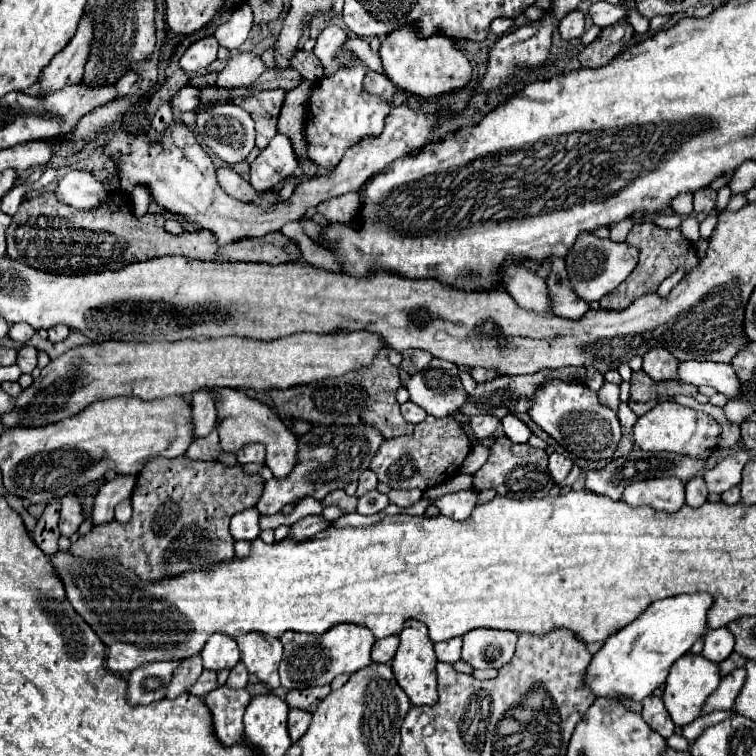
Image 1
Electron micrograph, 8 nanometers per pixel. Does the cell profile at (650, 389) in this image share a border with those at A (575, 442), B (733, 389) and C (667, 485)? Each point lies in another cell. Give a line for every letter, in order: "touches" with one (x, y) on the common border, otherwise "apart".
A: apart
B: touches (689, 383)
C: apart

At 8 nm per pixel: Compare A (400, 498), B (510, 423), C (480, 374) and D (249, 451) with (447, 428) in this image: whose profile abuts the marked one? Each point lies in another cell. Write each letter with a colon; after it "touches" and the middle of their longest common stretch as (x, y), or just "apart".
A: touches (408, 488)
B: apart
C: apart
D: apart

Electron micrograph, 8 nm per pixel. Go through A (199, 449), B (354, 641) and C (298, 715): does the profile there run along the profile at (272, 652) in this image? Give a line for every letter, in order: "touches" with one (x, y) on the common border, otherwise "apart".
A: apart
B: touches (280, 660)
C: apart

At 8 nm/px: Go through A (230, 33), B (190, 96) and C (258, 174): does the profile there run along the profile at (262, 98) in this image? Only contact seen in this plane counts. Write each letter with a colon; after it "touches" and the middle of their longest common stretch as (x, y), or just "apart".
A: apart
B: apart
C: touches (270, 142)

